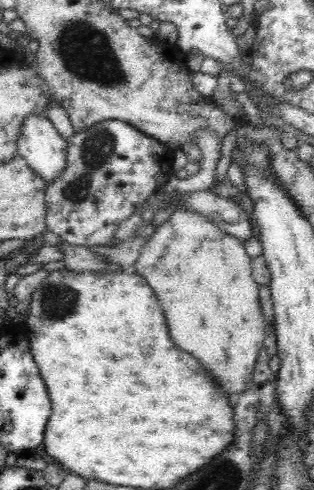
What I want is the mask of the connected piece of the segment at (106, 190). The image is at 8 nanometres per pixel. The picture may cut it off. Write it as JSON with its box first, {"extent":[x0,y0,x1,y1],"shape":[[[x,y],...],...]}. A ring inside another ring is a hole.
{"extent":[45,119,173,246],"shape":[[[116,119],[75,132],[66,141],[65,169],[45,190],[48,230],[76,246],[116,245],[116,228],[170,180],[173,151]]]}

